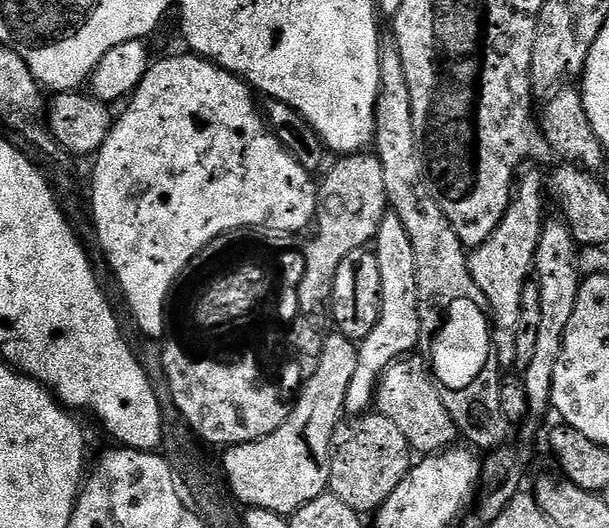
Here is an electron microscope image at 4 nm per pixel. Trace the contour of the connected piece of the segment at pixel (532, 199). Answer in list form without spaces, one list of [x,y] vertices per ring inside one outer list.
[[[527,171],[519,176],[506,217],[502,217],[490,241],[475,248],[467,256],[469,271],[488,302],[487,310],[494,324],[494,338],[500,366],[504,369],[508,369],[508,366],[511,368],[516,362],[516,334],[518,317],[522,317],[522,293],[534,271],[538,241],[542,237],[546,218],[543,199],[544,191],[546,195],[545,180],[544,183],[540,180],[538,172]]]

